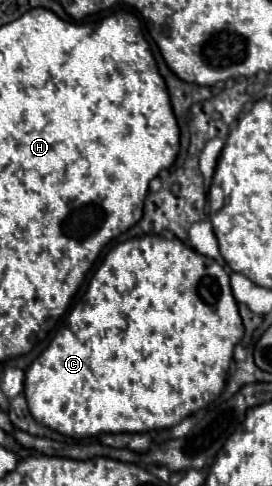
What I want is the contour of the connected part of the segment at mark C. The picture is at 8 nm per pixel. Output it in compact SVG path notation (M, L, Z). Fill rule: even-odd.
M157 234L130 238L119 242L115 248L109 250L103 264L91 278L85 294L69 312L67 328L59 330L51 340L51 344L29 366L25 374L25 398L29 404L29 412L39 424L69 438L87 438L87 436L99 436L99 434L135 434L171 428L179 424L183 418L211 404L221 394L227 380L229 364L233 360L233 348L235 344L241 342L241 338L243 338L243 322L239 316L237 302L231 294L229 274L223 270L221 264L217 264L213 258L197 254L191 246L187 246L179 238L165 238Z

